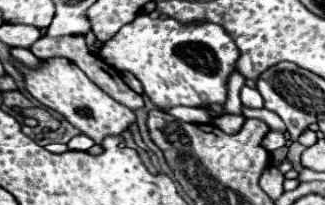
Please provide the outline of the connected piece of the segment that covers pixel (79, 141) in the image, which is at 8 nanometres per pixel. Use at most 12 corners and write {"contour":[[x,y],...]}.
{"contour":[[74,136],[68,142],[70,150],[86,152],[94,146],[88,136]]}

